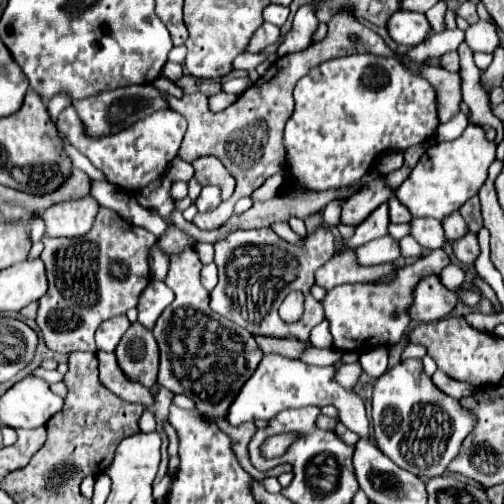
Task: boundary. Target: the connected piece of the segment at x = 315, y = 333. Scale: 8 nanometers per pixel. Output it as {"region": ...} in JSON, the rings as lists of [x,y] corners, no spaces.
{"region":[[[326,319],[313,328],[309,340],[313,346],[318,348],[326,348],[333,345],[332,335],[329,331],[329,322]]]}

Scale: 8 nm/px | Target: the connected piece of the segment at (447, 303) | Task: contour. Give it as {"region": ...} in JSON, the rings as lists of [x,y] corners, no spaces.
{"region":[[[438,276],[422,278],[414,290],[410,318],[416,322],[434,322],[446,318],[456,306],[456,292],[442,286]]]}

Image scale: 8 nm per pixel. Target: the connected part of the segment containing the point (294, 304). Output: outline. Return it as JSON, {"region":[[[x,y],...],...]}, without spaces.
{"region":[[[302,292],[288,294],[280,306],[280,318],[286,324],[292,324],[292,322],[298,322],[302,318],[302,312],[304,312],[304,294]]]}

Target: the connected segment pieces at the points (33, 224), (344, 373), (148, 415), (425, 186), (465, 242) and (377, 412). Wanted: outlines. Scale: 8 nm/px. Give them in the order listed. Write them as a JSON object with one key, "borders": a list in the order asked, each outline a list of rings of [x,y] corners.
{"borders":[[[[38,214],[38,218],[30,218],[30,238],[32,242],[38,242],[42,236],[44,236],[44,220],[42,216]]],[[[354,362],[354,364],[342,366],[342,368],[338,370],[338,374],[336,374],[336,380],[338,380],[344,388],[352,390],[352,388],[356,388],[360,376],[362,376],[362,366],[360,366],[358,362]]],[[[146,408],[142,418],[140,418],[140,430],[142,432],[152,432],[156,430],[156,416],[154,416],[154,410],[152,408]]],[[[470,124],[456,140],[438,142],[426,150],[410,176],[396,190],[396,198],[416,218],[436,218],[444,222],[452,212],[478,194],[488,178],[488,166],[496,158],[496,142],[488,140],[482,126]]],[[[468,232],[464,238],[460,238],[458,242],[452,244],[456,258],[460,260],[462,266],[472,266],[476,262],[476,258],[480,256],[480,246],[478,246],[478,238],[476,234]]],[[[402,360],[374,382],[372,428],[376,446],[392,462],[416,476],[432,478],[444,474],[474,426],[474,414],[434,386],[424,372],[422,360]]]]}

